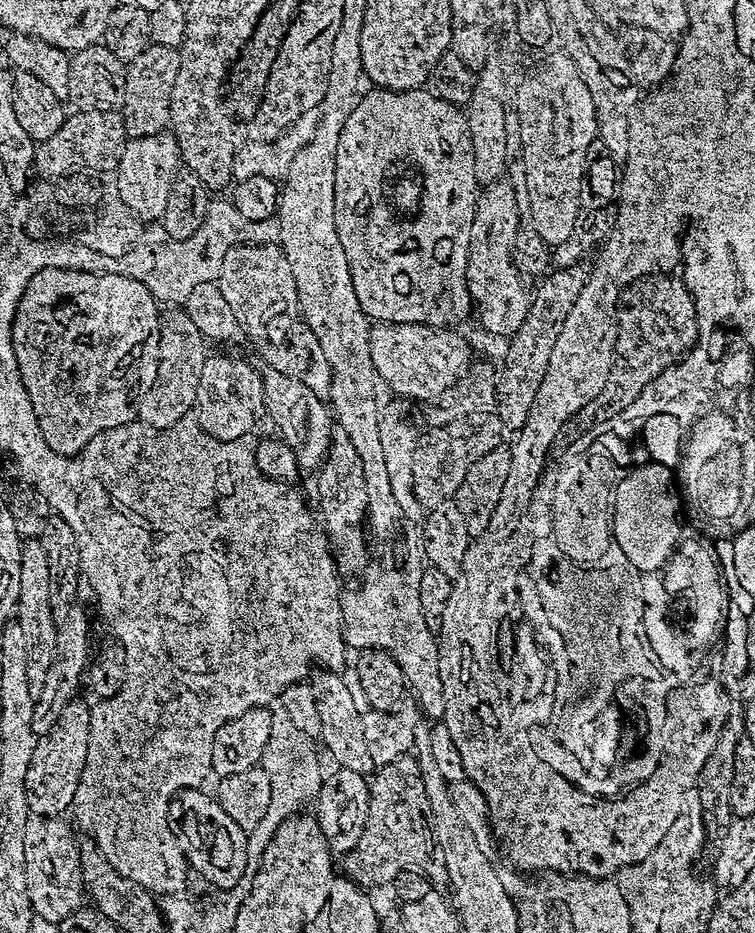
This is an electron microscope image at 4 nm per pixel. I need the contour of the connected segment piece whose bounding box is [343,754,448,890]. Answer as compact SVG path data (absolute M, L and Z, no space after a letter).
M407 754L377 767L370 780L370 791L368 827L364 829L362 838L358 838L355 849L343 857L343 871L348 879L355 880L365 890L371 889L371 884L380 888L384 884L384 872L391 873L408 865L428 877L433 885L447 885L444 852L434 838L430 802L426 798L419 759Z

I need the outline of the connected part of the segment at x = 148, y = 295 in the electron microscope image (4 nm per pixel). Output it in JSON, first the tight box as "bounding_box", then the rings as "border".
{"bounding_box":[10,268,162,456],"border":[[[47,268],[38,274],[28,277],[28,285],[18,302],[10,339],[14,346],[13,356],[18,358],[18,370],[22,374],[22,384],[26,386],[26,394],[30,394],[30,402],[34,406],[34,414],[38,418],[38,426],[42,436],[54,450],[63,456],[76,456],[98,434],[110,430],[114,426],[131,424],[137,419],[140,411],[140,399],[154,386],[154,378],[158,374],[160,361],[160,322],[162,308],[152,291],[142,282],[134,278],[126,278],[122,274],[90,274],[79,268]]]}

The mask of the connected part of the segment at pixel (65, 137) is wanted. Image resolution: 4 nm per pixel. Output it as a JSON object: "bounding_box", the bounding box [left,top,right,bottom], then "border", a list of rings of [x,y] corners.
{"bounding_box":[34,108,130,178],"border":[[[85,108],[73,111],[58,126],[50,138],[39,141],[36,146],[34,172],[39,176],[59,178],[71,172],[91,172],[93,174],[115,173],[118,162],[122,162],[122,150],[126,150],[130,139],[124,125],[124,113],[106,108]]]}

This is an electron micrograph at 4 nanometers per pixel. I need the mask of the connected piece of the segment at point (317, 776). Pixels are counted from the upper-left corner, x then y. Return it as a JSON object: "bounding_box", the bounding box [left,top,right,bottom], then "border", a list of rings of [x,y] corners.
{"bounding_box":[255,710,322,841],"border":[[[283,710],[273,711],[270,742],[266,742],[262,761],[266,774],[270,774],[272,801],[266,818],[262,818],[262,822],[255,830],[255,835],[261,836],[262,841],[270,841],[285,820],[292,819],[303,809],[300,807],[303,806],[304,800],[311,801],[319,793],[322,771],[320,772],[320,760],[316,757],[316,748],[312,744],[315,744],[313,737],[302,734],[302,730],[296,729],[294,722],[290,722],[290,714],[286,714]]]}

